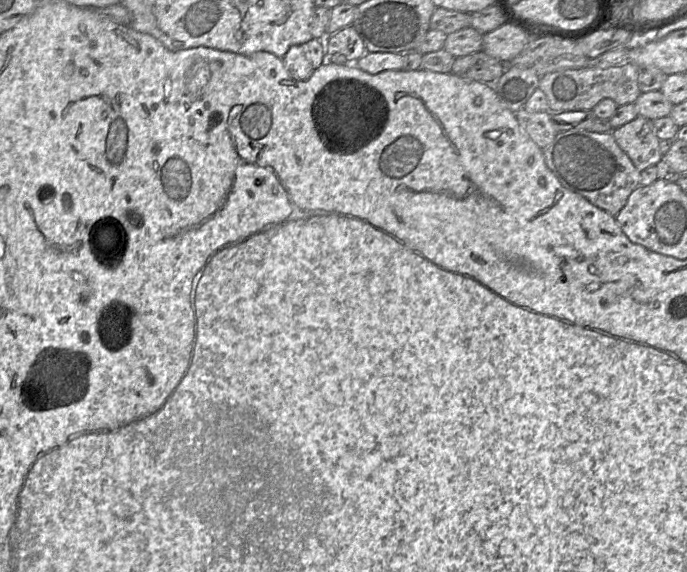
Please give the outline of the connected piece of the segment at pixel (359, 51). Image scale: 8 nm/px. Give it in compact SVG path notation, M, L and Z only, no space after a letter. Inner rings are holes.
M352 25L327 37L326 62L332 64L353 64L365 53L365 44Z

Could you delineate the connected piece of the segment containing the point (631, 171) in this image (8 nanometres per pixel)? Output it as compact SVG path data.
M562 131L542 150L548 168L565 188L612 216L618 215L632 192L640 186L641 172L617 144L612 132Z

